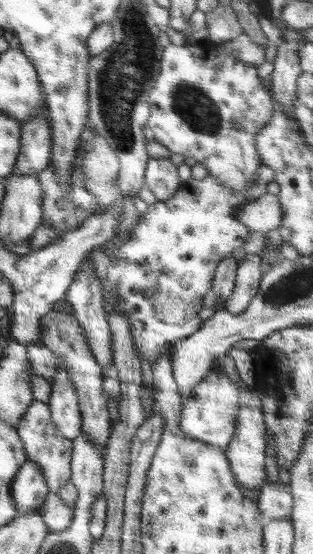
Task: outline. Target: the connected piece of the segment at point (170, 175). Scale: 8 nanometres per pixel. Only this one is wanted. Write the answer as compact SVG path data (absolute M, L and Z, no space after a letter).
M151 158L145 170L145 184L157 201L172 198L180 188L177 166L168 158Z

